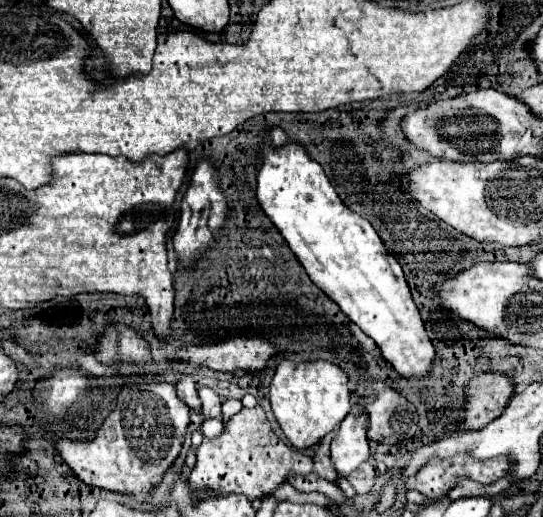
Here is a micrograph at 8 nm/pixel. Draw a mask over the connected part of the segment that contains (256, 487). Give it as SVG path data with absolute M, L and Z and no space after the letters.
M257 405L253 409L243 407L237 415L233 415L227 423L225 429L219 437L215 439L203 439L203 443L197 449L197 463L189 475L189 483L193 485L193 489L217 489L219 493L241 493L247 499L257 499L257 497L265 497L269 493L273 493L281 483L285 483L289 479L289 473L295 475L307 475L313 471L313 459L287 447L271 429L265 411Z

